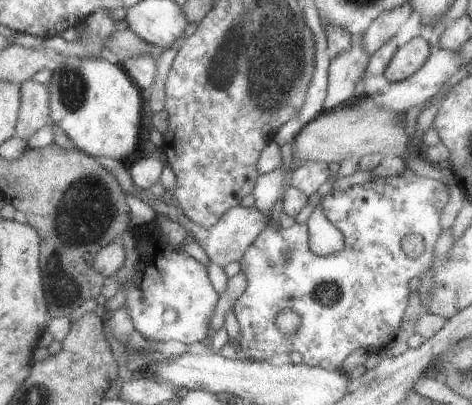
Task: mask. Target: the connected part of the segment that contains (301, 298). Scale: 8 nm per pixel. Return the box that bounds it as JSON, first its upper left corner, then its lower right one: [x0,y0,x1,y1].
[230,169,447,370]

